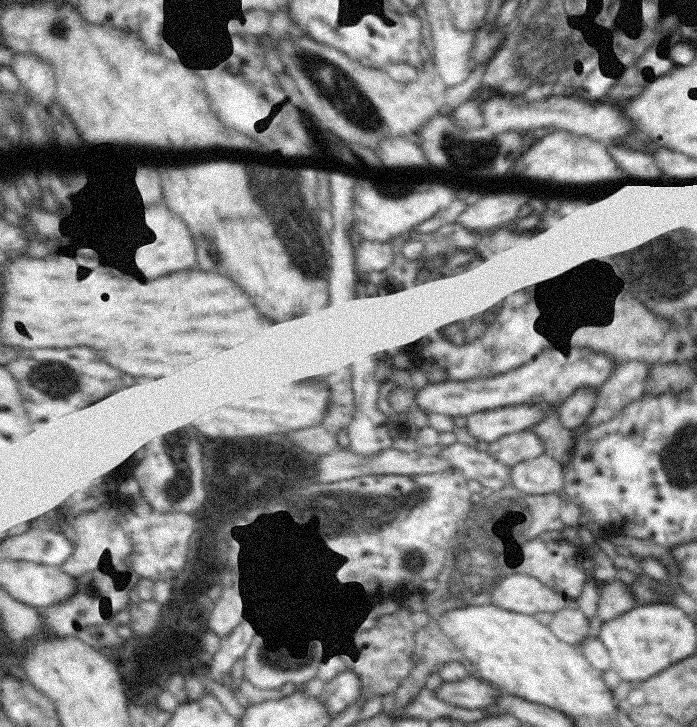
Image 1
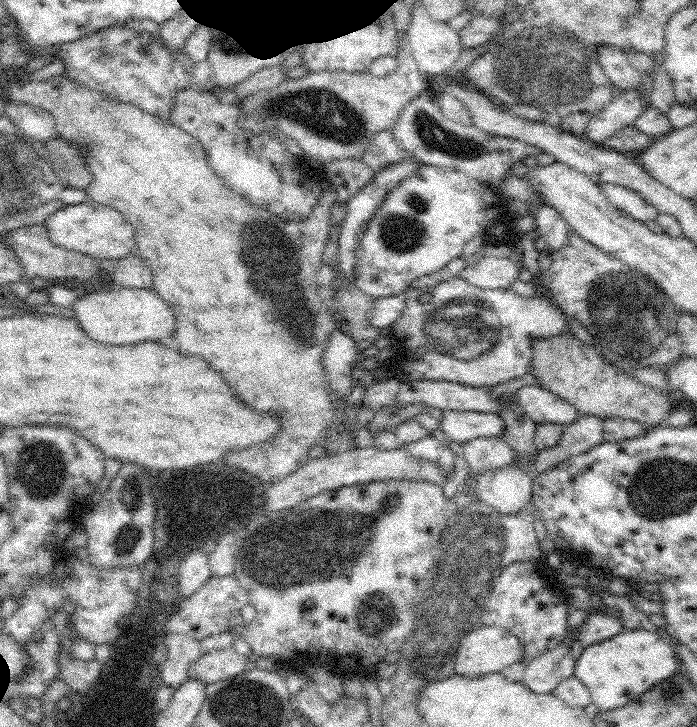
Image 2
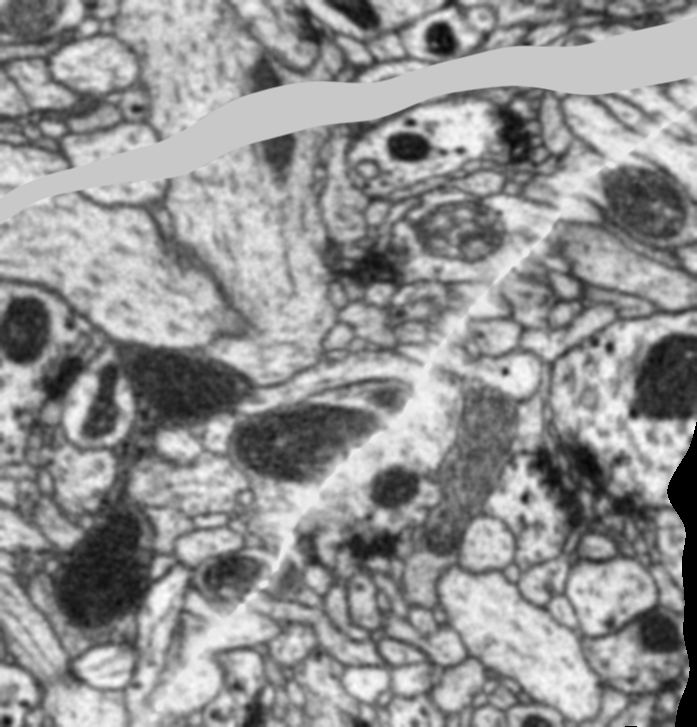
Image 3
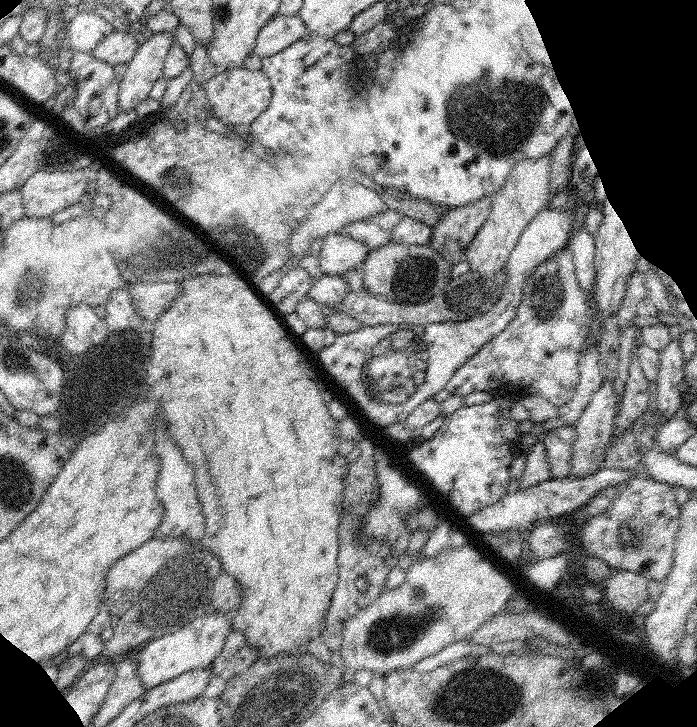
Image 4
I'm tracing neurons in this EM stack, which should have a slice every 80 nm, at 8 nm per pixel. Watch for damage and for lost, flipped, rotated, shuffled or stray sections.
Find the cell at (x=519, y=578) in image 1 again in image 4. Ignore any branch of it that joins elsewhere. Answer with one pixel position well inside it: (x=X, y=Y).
(x=237, y=97)

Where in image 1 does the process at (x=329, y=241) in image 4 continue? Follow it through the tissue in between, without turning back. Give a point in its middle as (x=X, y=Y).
(x=512, y=450)

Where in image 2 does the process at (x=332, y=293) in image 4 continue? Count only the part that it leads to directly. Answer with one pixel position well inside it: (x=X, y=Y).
(x=462, y=426)

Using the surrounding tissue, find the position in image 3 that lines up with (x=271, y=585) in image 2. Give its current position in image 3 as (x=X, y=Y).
(x=275, y=471)

